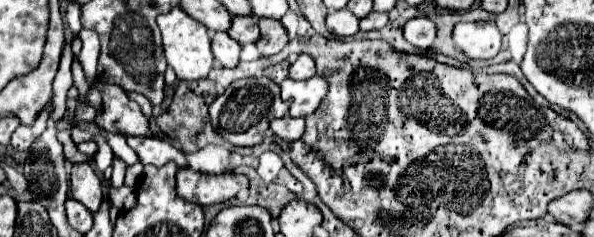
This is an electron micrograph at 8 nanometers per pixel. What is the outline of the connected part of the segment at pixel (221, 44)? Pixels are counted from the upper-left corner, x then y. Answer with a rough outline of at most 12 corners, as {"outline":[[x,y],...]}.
{"outline":[[226,32],[212,36],[212,52],[224,68],[234,68],[240,44]]}

